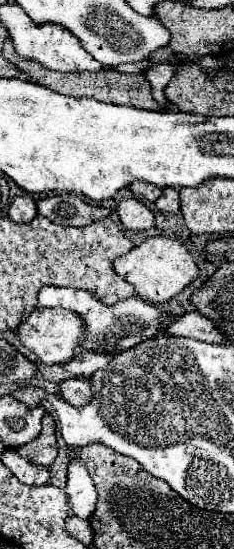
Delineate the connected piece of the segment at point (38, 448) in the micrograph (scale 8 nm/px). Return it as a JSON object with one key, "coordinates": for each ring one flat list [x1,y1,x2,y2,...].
{"coordinates":[[44,415,42,419,42,433,28,445,22,445,18,449,18,455,26,461,30,461,36,467,50,467,58,455,56,445,56,423,54,417]]}

